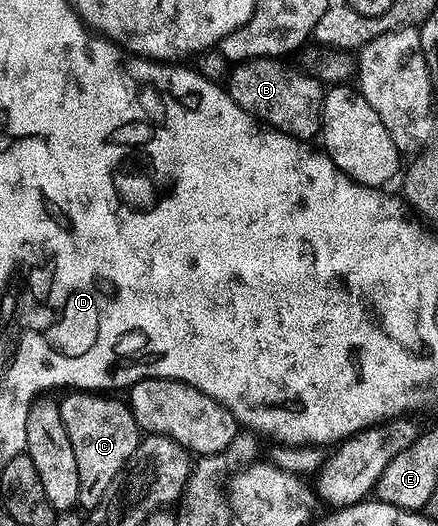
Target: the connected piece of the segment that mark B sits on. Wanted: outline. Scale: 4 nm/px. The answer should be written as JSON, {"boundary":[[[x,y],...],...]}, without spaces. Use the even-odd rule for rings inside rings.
{"boundary":[[[248,58],[229,71],[228,89],[232,100],[240,104],[259,123],[283,130],[293,138],[314,140],[322,133],[323,83],[301,69],[285,66],[276,58]]]}

